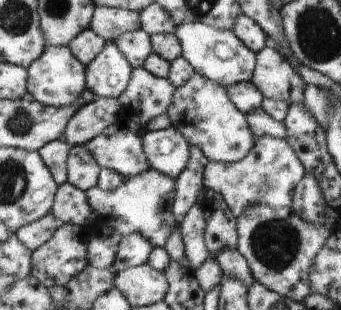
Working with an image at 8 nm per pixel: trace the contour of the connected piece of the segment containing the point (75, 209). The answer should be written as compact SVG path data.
M70 182L58 185L51 212L61 224L71 223L83 226L99 222L98 218L92 214L93 211L86 192L79 190Z

